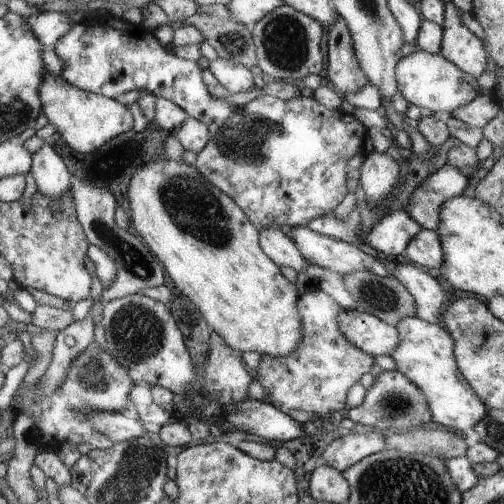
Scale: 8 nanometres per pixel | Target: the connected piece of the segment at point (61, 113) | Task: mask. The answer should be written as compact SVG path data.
M44 73L38 87L41 112L54 124L64 142L76 152L90 152L100 148L108 139L132 129L133 117L119 100L89 93L71 85L58 75Z

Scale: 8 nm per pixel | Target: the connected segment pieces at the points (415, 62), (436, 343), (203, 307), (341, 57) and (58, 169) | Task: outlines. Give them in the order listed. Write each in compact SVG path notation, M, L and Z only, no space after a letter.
M416 51L407 57L402 57L395 66L397 90L410 104L421 110L446 110L452 112L456 107L472 102L482 94L481 86L475 76L462 72L455 64L446 60L442 55L426 51Z
M416 315L402 317L395 327L399 334L398 346L389 355L396 362L397 370L421 388L432 422L458 432L478 424L486 416L488 408L459 371L453 353L455 342L450 333L442 324L426 322Z
M161 156L156 161L143 164L132 175L128 187L128 198L130 198L130 208L128 208L128 218L131 230L143 240L144 244L157 256L163 264L168 276L169 285L187 296L194 306L201 312L208 326L220 335L225 343L238 353L245 351L256 351L269 357L288 356L301 341L302 321L297 309L299 296L296 292L295 284L292 285L280 272L280 267L266 256L259 243L259 230L247 219L242 209L227 194L219 191L195 166L187 164L185 161L176 161Z
M340 15L330 25L328 32L328 77L325 82L342 97L363 86L370 86L365 73L360 70L350 31Z
M46 141L42 148L31 154L31 173L37 190L43 195L57 197L71 190L71 177L64 160Z

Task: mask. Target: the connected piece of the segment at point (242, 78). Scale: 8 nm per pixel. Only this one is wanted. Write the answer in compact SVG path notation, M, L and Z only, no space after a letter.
M218 57L210 61L207 68L216 77L216 80L233 94L250 92L252 87L256 87L253 81L255 76L247 66Z

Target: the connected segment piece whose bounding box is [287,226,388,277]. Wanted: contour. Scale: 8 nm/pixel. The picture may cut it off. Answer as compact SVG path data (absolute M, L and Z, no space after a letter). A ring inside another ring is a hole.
M295 226L287 230L296 248L308 263L345 275L358 271L370 271L385 277L388 269L384 263L364 253L358 246L346 240L321 235L307 226Z

